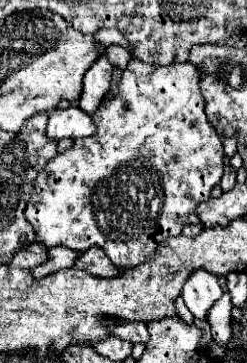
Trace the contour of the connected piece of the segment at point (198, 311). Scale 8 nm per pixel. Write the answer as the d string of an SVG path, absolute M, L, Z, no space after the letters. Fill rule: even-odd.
M196 270L188 278L188 282L184 284L184 290L182 290L184 304L188 306L192 316L198 320L206 320L208 310L214 306L216 300L222 298L222 294L224 292L218 284L218 278L206 270Z

